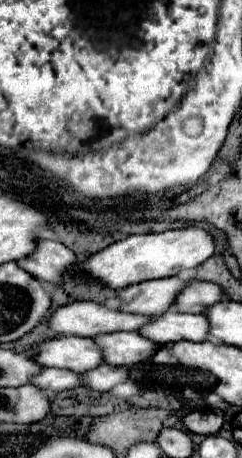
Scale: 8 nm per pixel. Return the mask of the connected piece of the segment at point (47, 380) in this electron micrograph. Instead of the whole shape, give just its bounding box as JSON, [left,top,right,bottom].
[31,369,81,393]

